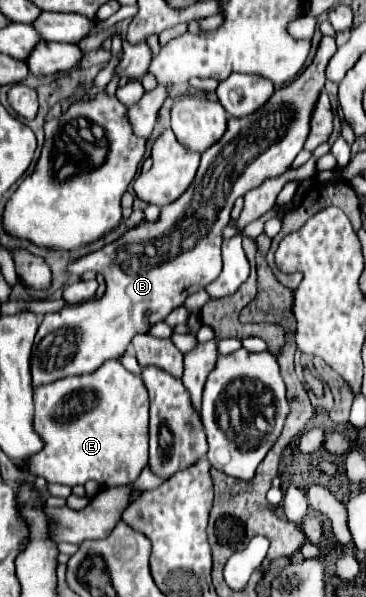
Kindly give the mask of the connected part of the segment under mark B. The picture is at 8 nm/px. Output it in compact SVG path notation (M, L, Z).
M322 36L312 64L292 84L286 84L280 90L276 90L272 98L254 114L246 118L230 118L224 136L202 154L200 168L188 192L184 192L184 196L180 196L176 202L164 206L160 212L160 220L156 220L156 224L140 224L128 230L116 242L104 246L102 250L92 252L68 265L71 276L80 277L89 271L102 274L106 278L106 292L102 298L94 298L76 306L64 306L62 310L46 314L42 318L42 324L34 340L34 358L32 358L34 386L48 384L66 376L92 374L104 362L122 358L122 354L126 352L128 344L136 334L148 334L150 326L162 322L174 308L182 306L190 294L204 290L208 284L212 284L212 280L216 280L216 276L220 276L222 230L224 226L230 224L230 212L236 198L244 196L252 188L258 188L266 178L276 178L286 170L290 170L294 158L302 152L304 142L308 138L310 114L326 82L324 72L334 52L336 52L336 40L332 36Z

